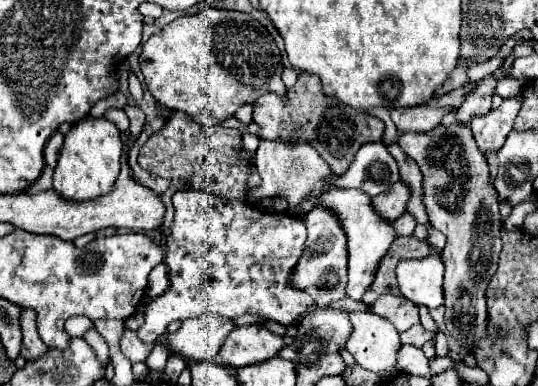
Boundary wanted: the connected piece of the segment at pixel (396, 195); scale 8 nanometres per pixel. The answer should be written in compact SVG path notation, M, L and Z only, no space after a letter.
M396 181L388 191L374 197L372 205L386 221L392 223L394 219L398 219L406 211L406 203L408 203L410 195L412 193L408 191L408 187L402 181Z

